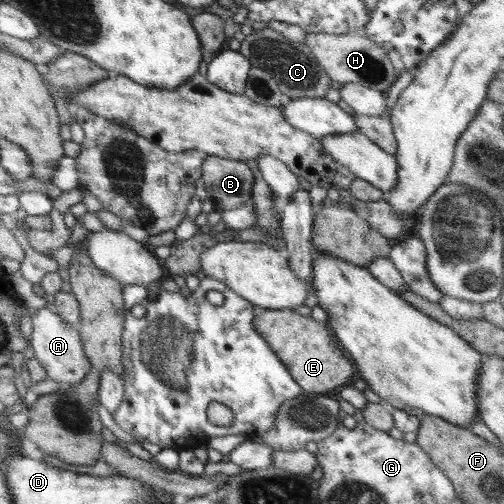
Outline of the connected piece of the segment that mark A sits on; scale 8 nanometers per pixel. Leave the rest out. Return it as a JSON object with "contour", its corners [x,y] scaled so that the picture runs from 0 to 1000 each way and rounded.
{"contour":[[[101,607],[75,611],[65,625],[63,661],[60,671],[60,687],[63,687],[71,714],[91,734],[91,742],[103,754],[125,764],[147,764],[167,752],[175,734],[181,732],[183,720],[175,718],[169,694],[163,694],[163,679],[159,679],[159,663],[131,643],[131,635],[123,631]]]}

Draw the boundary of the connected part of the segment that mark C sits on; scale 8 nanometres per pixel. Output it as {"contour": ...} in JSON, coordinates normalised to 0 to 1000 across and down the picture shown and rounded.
{"contour":[[[528,54],[488,69],[476,87],[472,101],[492,117],[500,133],[532,141],[550,157],[552,175],[567,198],[643,192],[657,175],[659,157],[647,147],[605,83],[571,79],[554,63]]]}

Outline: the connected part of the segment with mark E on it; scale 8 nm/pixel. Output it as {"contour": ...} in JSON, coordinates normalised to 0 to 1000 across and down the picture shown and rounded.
{"contour":[[[502,605],[504,653],[532,677],[536,690],[567,726],[603,776],[645,784],[671,766],[692,766],[706,750],[704,722],[663,673],[651,645],[579,613],[528,613]]]}

